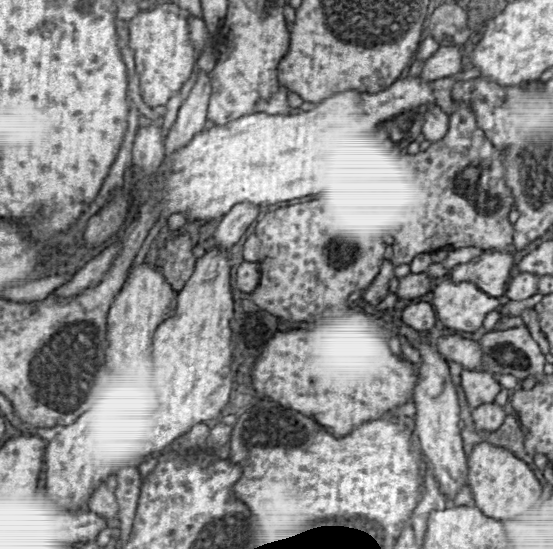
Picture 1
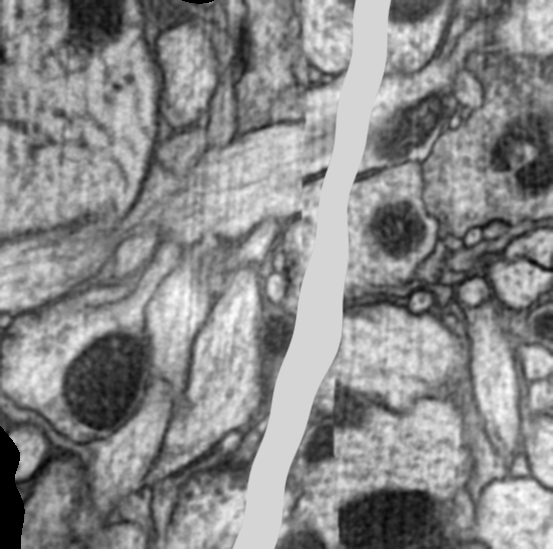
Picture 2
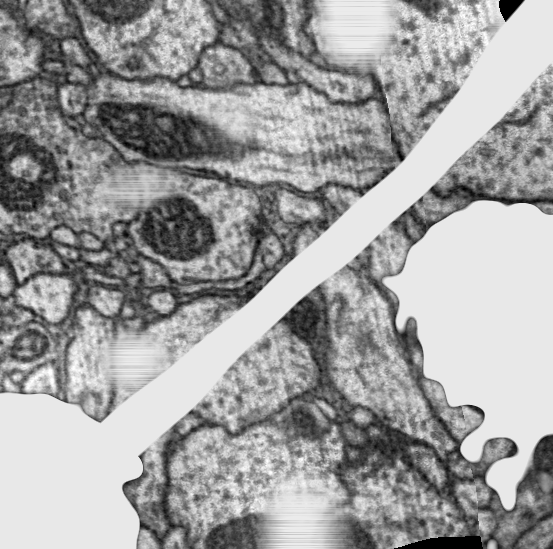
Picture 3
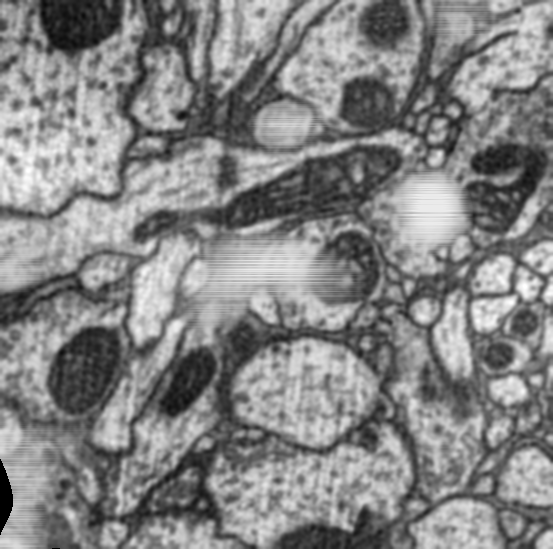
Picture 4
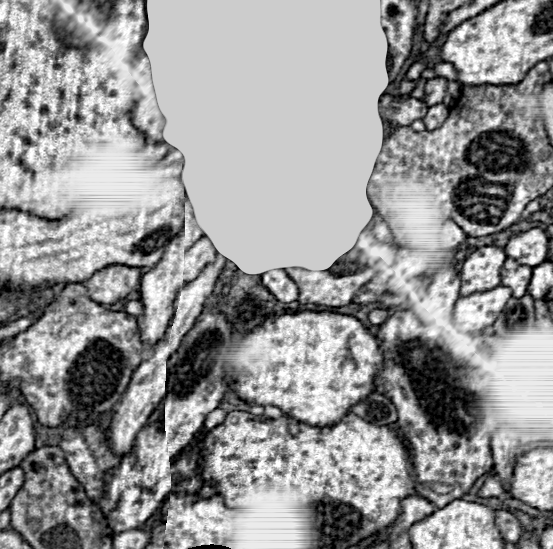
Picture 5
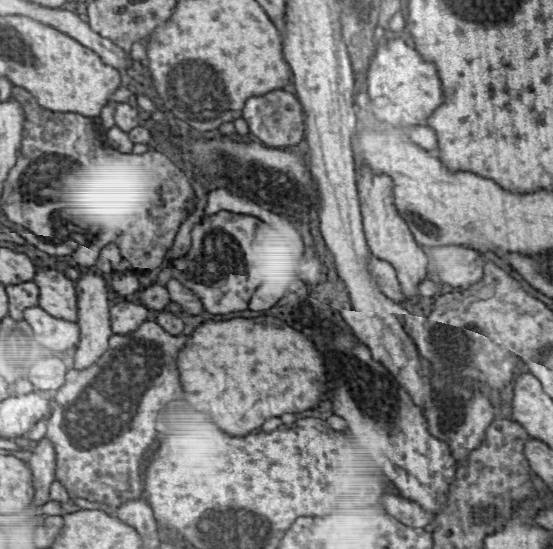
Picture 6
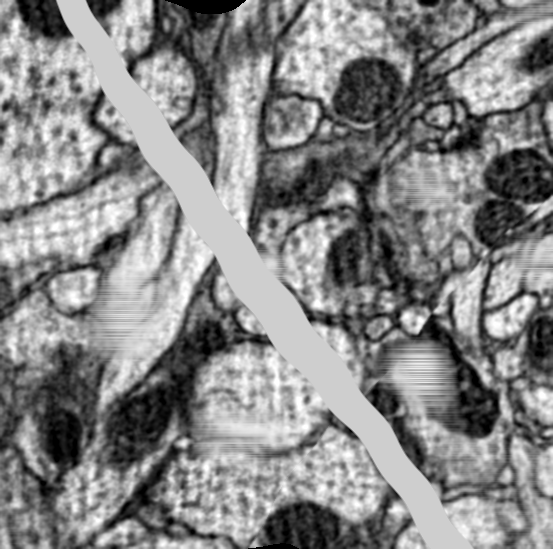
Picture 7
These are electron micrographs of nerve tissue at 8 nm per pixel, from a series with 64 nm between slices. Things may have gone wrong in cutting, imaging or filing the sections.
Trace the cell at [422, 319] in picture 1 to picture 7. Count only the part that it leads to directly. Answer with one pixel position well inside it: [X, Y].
[417, 319]

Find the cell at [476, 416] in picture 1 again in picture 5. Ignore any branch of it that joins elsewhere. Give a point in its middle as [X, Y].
[505, 441]

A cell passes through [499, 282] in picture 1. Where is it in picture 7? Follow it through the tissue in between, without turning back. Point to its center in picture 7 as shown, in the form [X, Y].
[504, 283]

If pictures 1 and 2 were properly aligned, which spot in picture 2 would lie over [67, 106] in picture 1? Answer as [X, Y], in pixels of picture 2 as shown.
[96, 124]

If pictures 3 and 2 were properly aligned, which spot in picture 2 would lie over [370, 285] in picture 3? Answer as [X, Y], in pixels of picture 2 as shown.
[212, 313]

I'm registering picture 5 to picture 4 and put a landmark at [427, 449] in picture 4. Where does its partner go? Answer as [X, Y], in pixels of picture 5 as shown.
[431, 453]

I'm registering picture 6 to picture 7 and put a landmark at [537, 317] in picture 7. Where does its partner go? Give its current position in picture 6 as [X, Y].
[22, 331]

